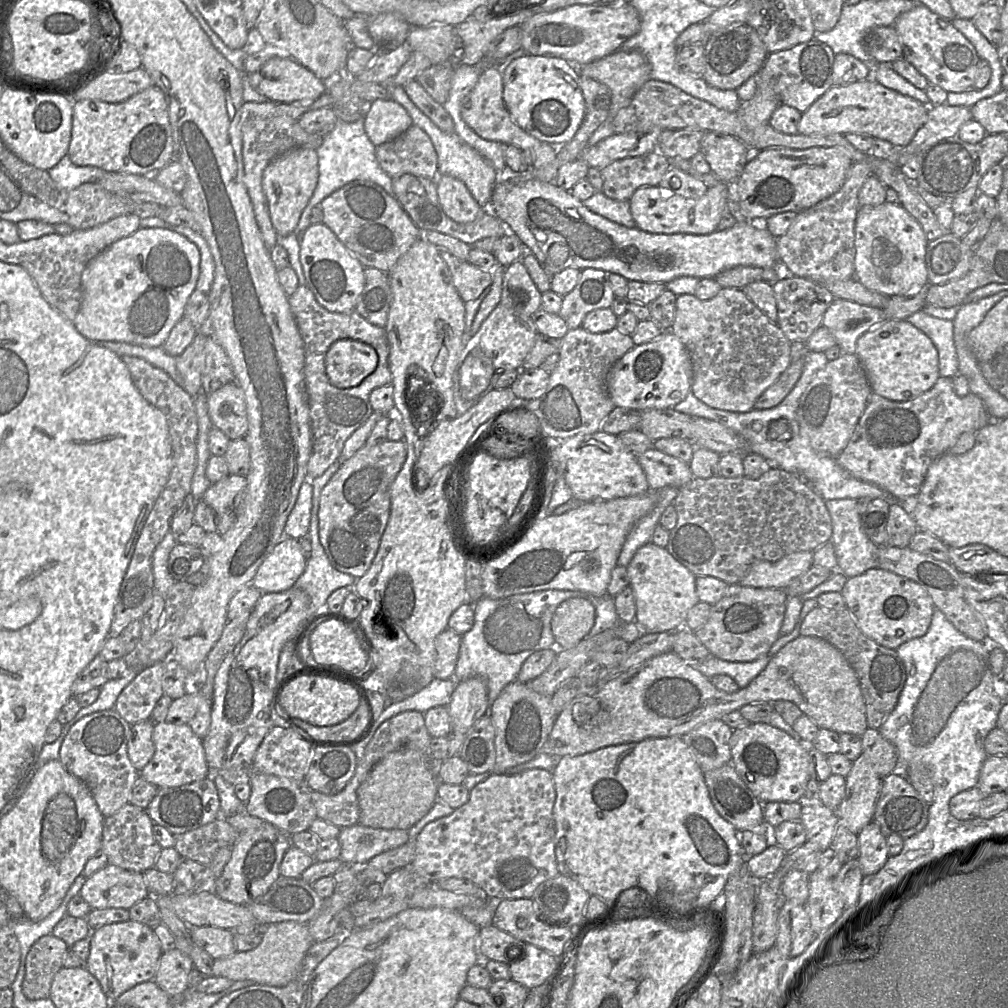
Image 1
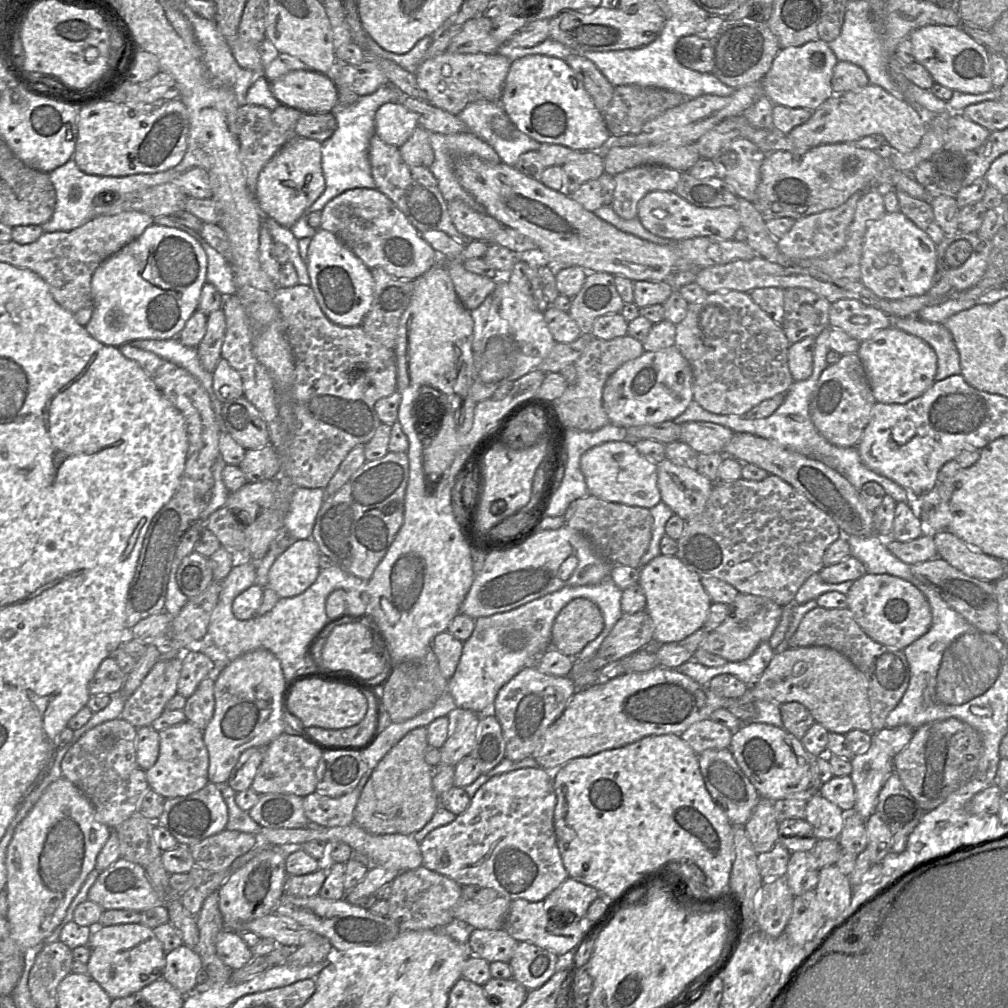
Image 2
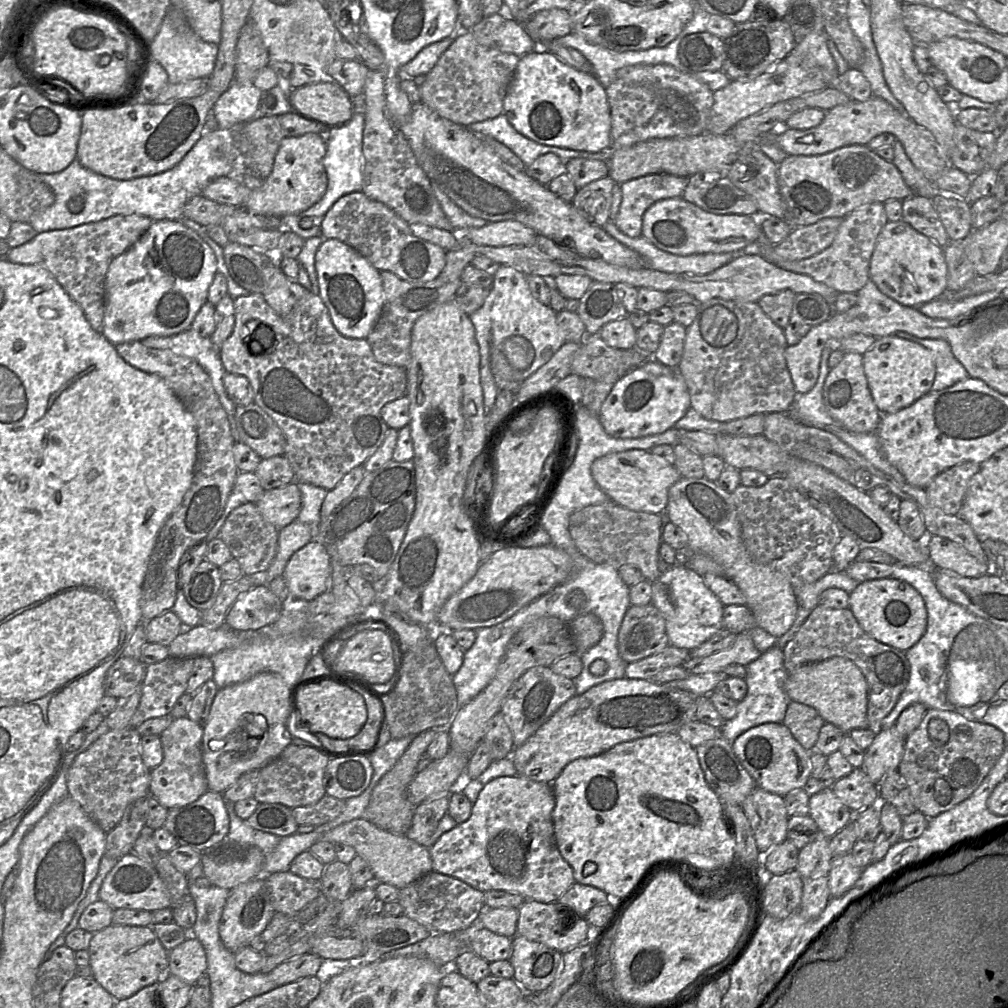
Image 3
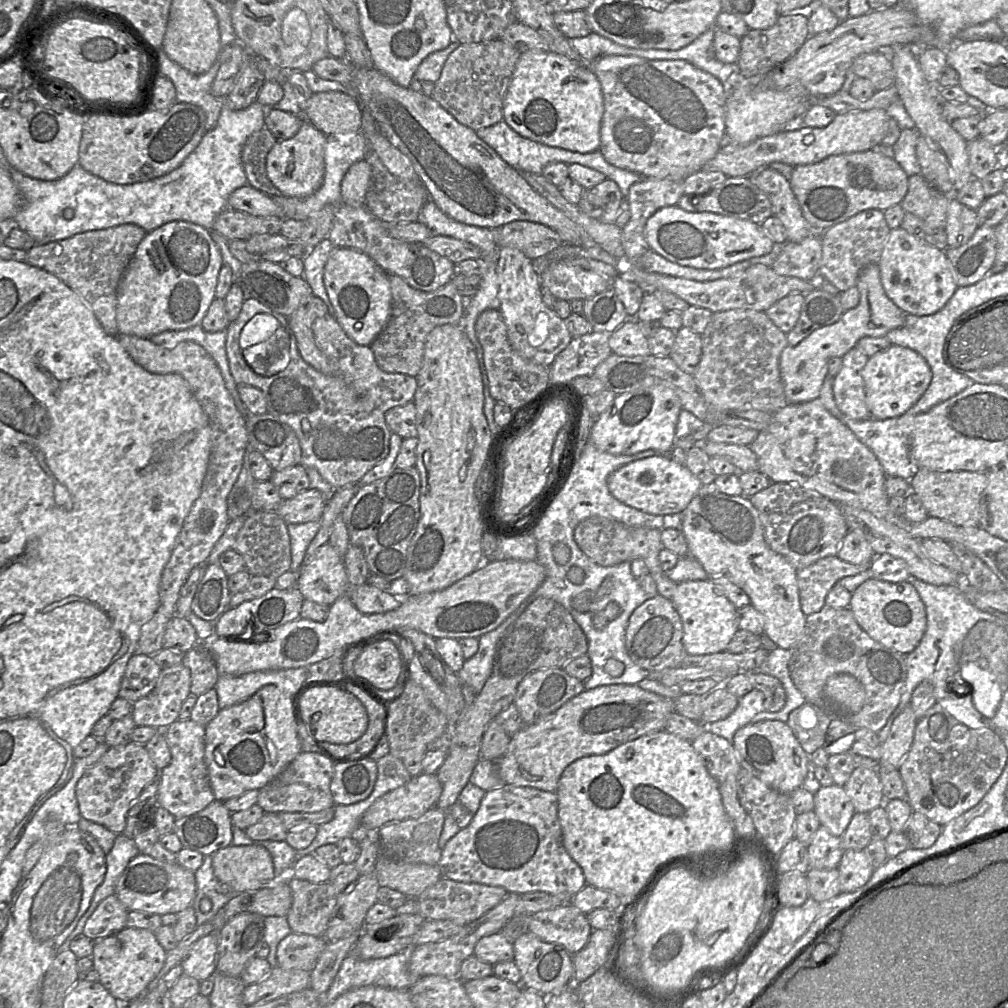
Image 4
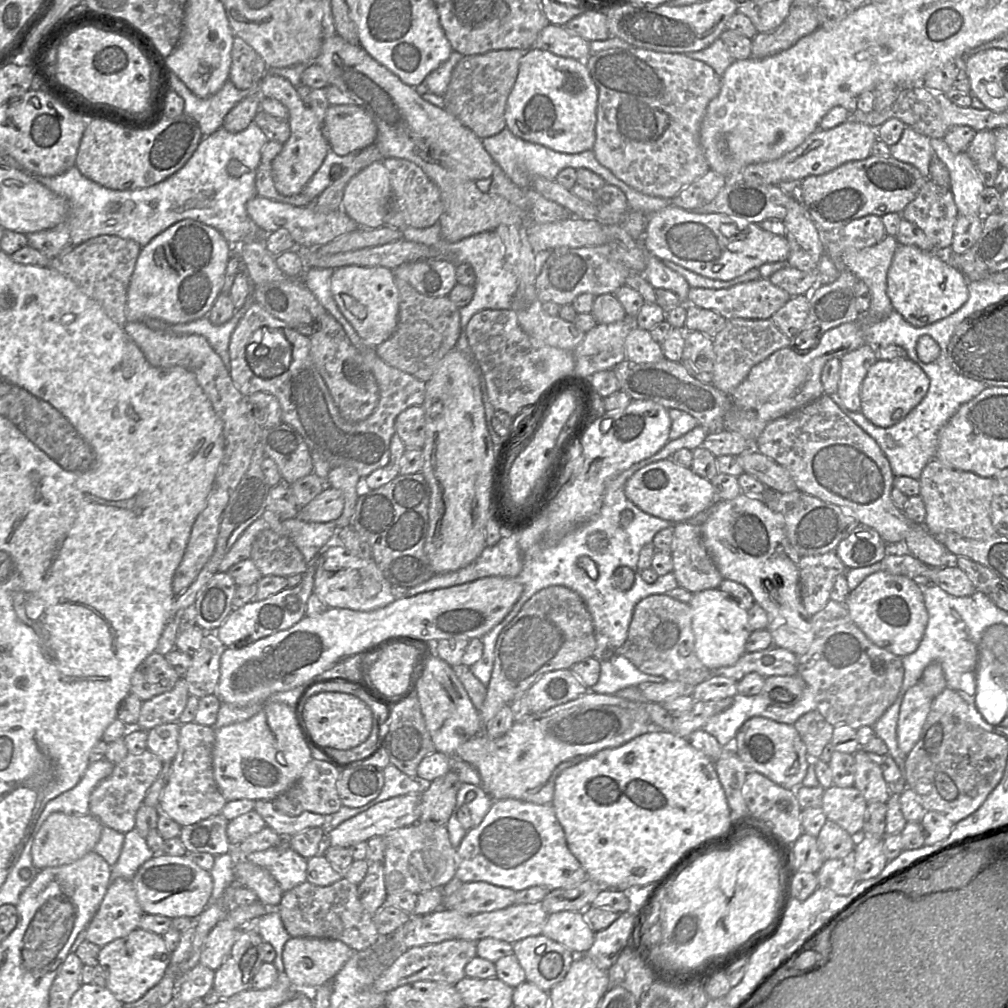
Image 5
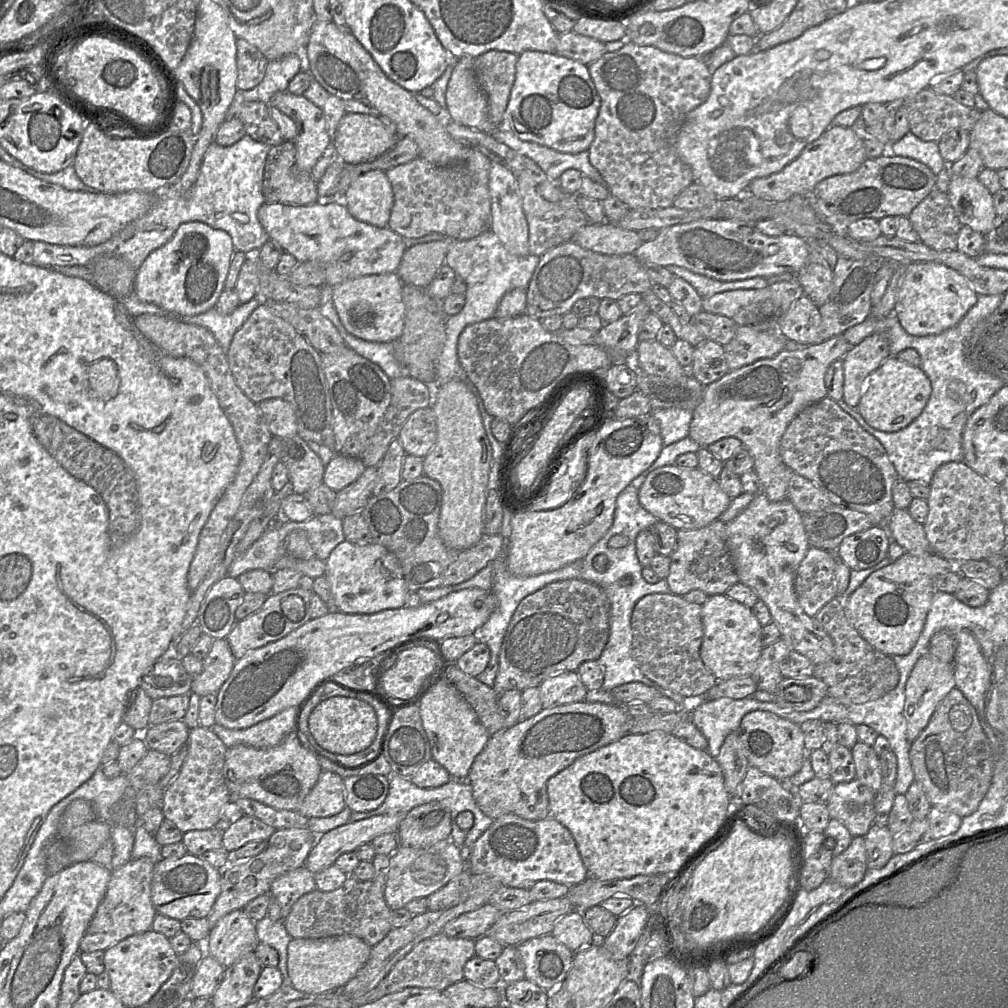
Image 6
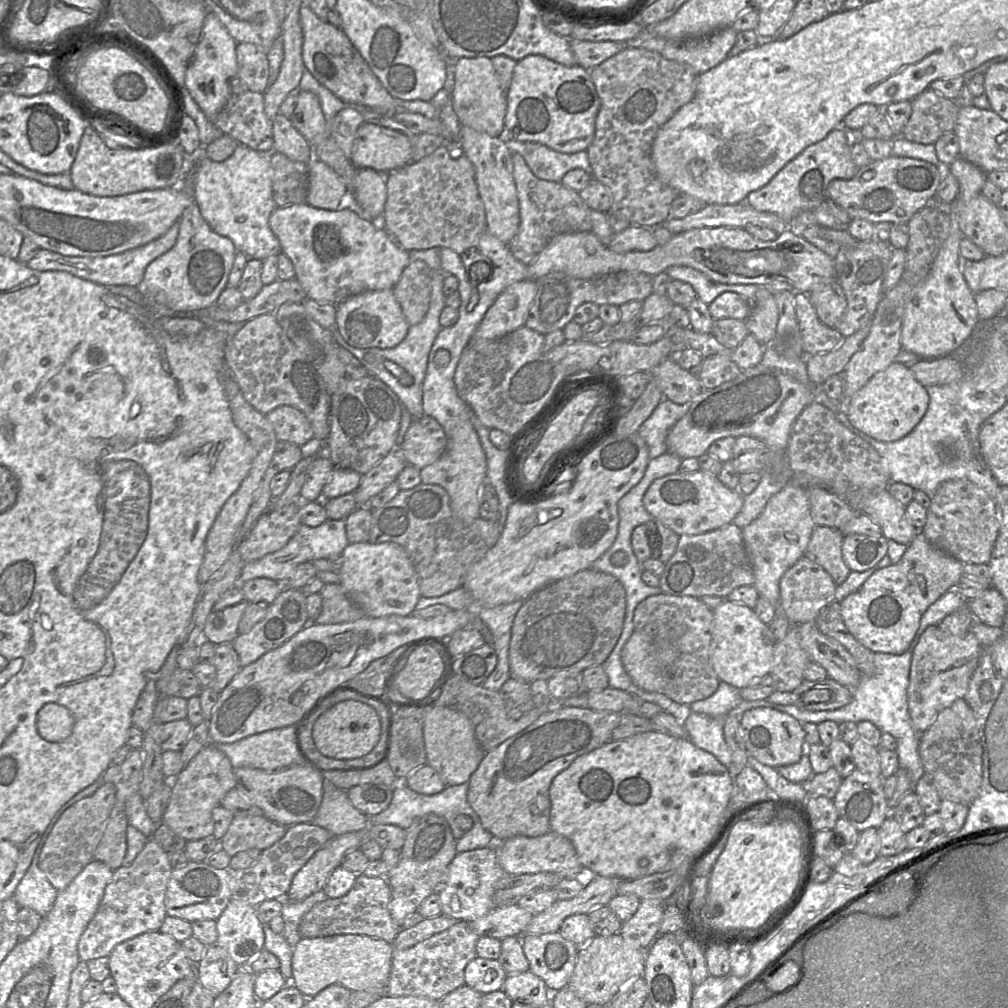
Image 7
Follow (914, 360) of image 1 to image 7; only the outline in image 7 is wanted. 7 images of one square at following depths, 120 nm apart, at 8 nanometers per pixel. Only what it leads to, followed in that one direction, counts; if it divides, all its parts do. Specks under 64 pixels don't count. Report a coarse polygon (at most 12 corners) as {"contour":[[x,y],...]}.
{"contour":[[893,362],[846,403],[852,428],[881,442],[908,435],[929,404]]}

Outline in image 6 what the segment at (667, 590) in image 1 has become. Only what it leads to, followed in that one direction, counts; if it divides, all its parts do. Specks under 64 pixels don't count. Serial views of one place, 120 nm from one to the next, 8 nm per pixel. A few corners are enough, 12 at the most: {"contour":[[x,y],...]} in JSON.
{"contour":[[726,594],[702,604],[700,657],[717,681],[751,676],[763,626]]}

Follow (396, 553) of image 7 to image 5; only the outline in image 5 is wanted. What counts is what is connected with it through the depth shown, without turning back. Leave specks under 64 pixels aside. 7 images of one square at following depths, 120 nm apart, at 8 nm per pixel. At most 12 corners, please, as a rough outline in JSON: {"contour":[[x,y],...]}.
{"contour":[[342,545],[316,560],[313,593],[363,612],[396,600],[372,558]]}

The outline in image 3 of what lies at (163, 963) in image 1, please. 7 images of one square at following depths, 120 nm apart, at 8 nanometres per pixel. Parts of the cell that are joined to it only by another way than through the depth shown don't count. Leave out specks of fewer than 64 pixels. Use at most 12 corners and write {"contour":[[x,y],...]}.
{"contour":[[193,936],[168,952],[167,974],[195,985],[207,957]]}

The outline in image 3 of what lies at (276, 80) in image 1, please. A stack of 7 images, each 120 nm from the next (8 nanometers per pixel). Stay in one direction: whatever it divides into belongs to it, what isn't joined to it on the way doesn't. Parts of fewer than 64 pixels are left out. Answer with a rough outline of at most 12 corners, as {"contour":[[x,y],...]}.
{"contour":[[336,82],[289,94],[293,110],[328,127],[348,122],[352,98]]}

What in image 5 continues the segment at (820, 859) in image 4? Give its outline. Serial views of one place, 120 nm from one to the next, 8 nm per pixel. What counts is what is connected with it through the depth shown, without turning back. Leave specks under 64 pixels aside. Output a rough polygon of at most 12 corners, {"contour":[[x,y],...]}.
{"contour":[[830,820],[816,837],[825,860],[846,856],[857,838]]}

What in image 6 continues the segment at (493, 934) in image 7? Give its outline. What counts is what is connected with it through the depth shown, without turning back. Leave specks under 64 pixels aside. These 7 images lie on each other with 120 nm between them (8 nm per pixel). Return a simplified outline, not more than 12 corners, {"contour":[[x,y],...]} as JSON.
{"contour":[[487,903],[445,924],[441,933],[476,940],[501,914]]}

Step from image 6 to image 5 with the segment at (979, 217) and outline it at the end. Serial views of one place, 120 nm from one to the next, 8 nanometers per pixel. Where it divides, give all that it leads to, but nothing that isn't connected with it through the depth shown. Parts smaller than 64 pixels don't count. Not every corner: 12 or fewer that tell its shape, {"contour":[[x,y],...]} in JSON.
{"contour":[[931,138],[934,155],[950,174],[961,215],[980,215],[985,188],[976,163]]}

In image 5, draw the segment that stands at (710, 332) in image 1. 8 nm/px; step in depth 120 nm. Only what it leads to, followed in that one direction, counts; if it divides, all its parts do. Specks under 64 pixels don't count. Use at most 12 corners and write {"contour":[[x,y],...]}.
{"contour":[[729,319],[713,339],[712,385],[730,395],[790,346],[770,319]]}

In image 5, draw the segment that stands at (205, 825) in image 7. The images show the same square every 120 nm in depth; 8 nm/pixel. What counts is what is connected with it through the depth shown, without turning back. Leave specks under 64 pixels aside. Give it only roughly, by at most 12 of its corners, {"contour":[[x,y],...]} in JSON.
{"contour":[[180,724],[159,808],[180,826],[219,814],[215,729]]}

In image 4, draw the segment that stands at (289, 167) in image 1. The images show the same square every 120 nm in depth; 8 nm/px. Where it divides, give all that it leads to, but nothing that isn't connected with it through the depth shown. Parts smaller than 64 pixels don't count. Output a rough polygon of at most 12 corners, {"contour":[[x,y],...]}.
{"contour":[[304,119],[266,157],[272,184],[307,197],[323,182],[326,135]]}

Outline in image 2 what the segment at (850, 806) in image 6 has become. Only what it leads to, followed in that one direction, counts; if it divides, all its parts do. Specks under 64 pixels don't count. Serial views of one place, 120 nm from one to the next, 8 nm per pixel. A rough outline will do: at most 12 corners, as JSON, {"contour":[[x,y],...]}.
{"contour":[[820,794],[805,820],[818,840],[837,840],[846,814]]}

